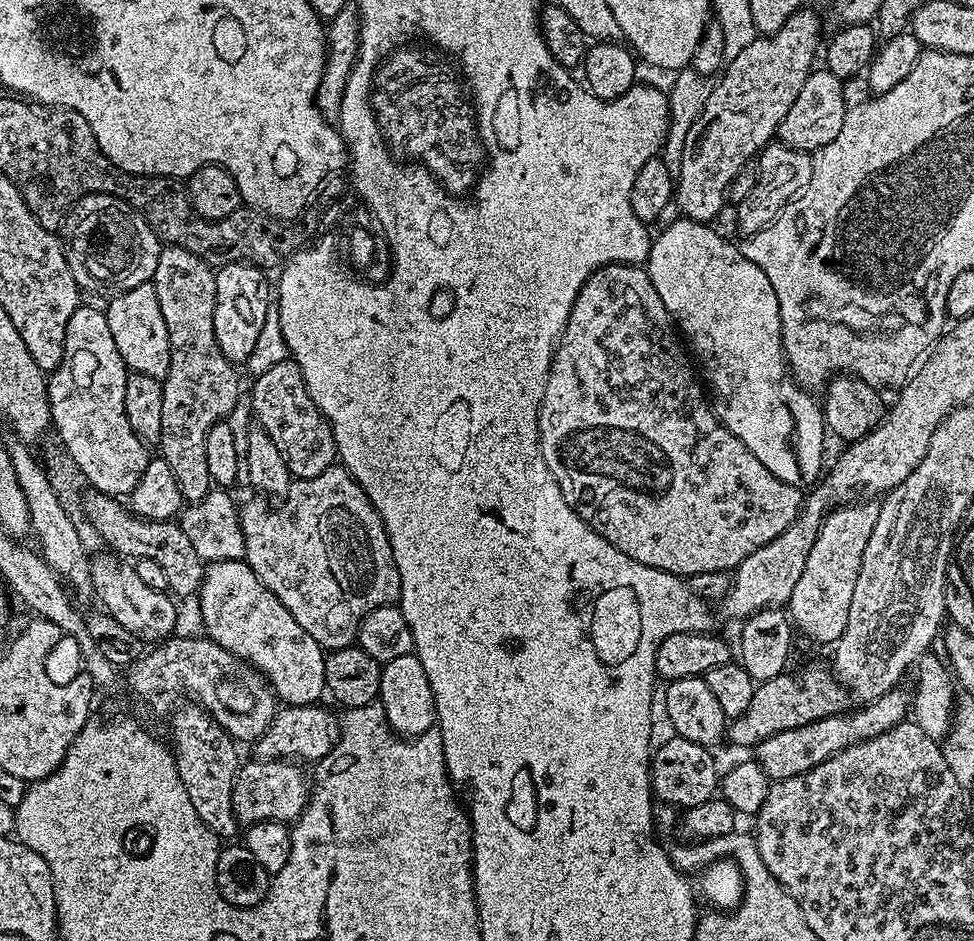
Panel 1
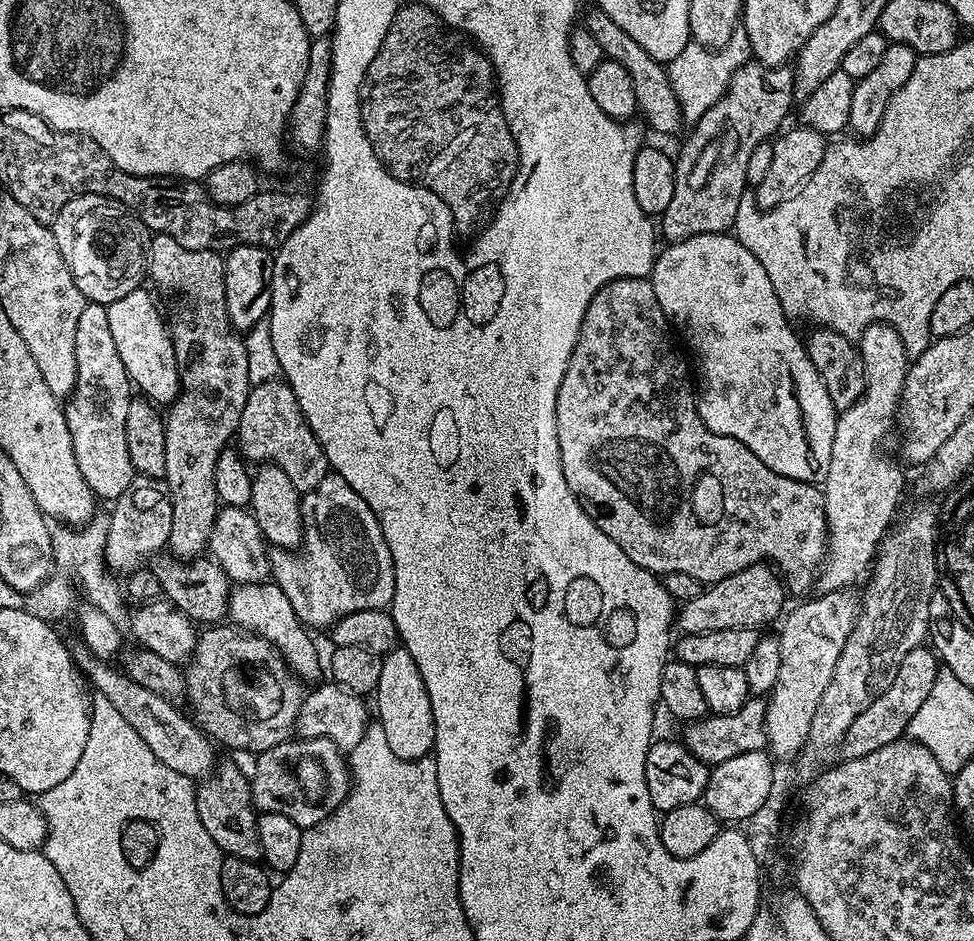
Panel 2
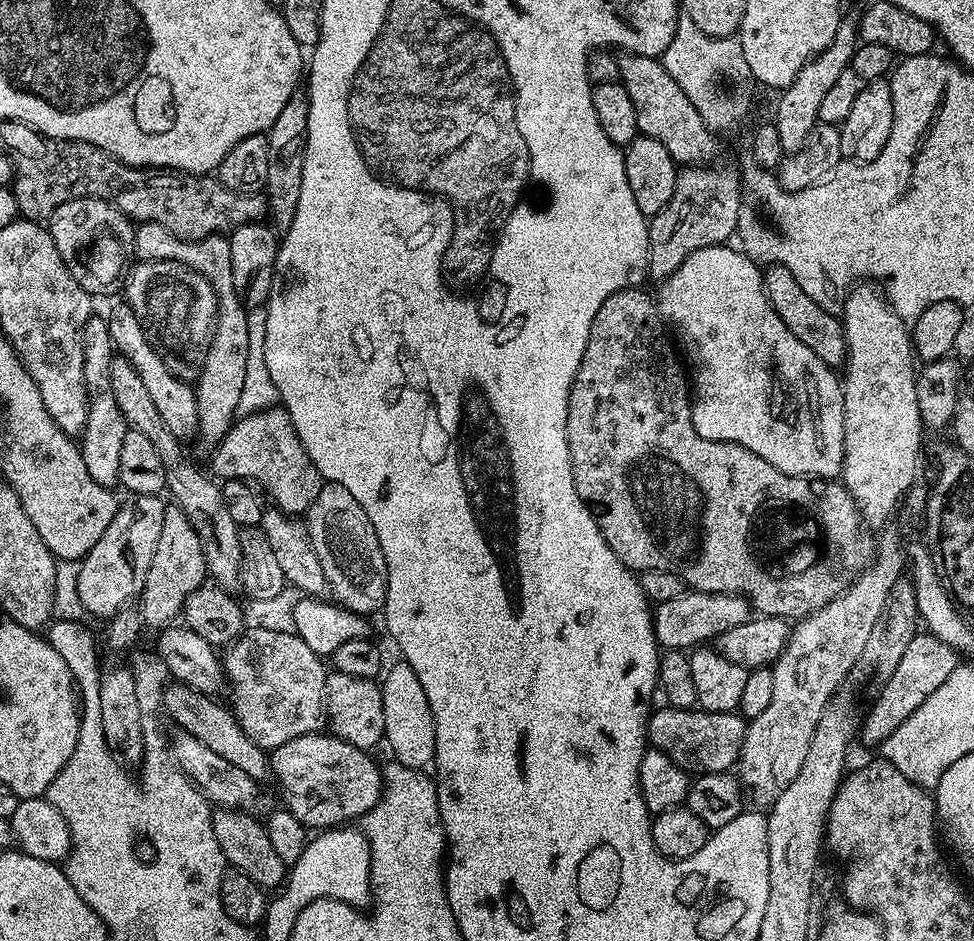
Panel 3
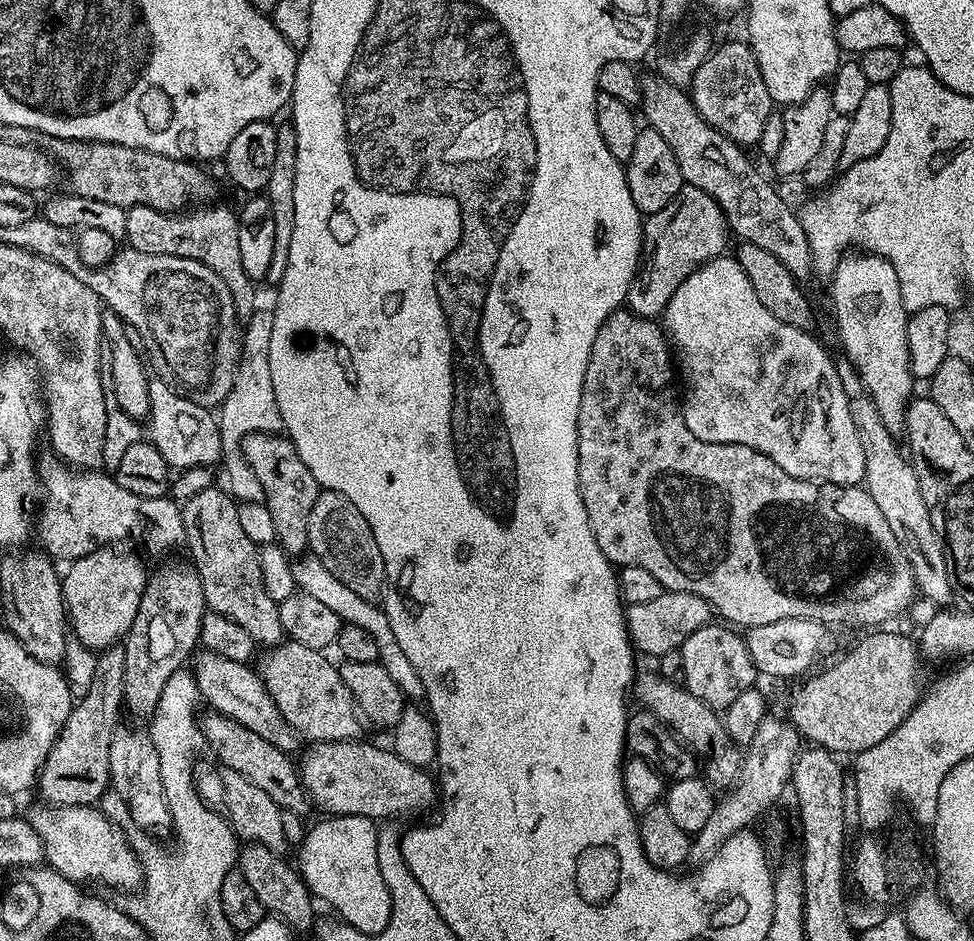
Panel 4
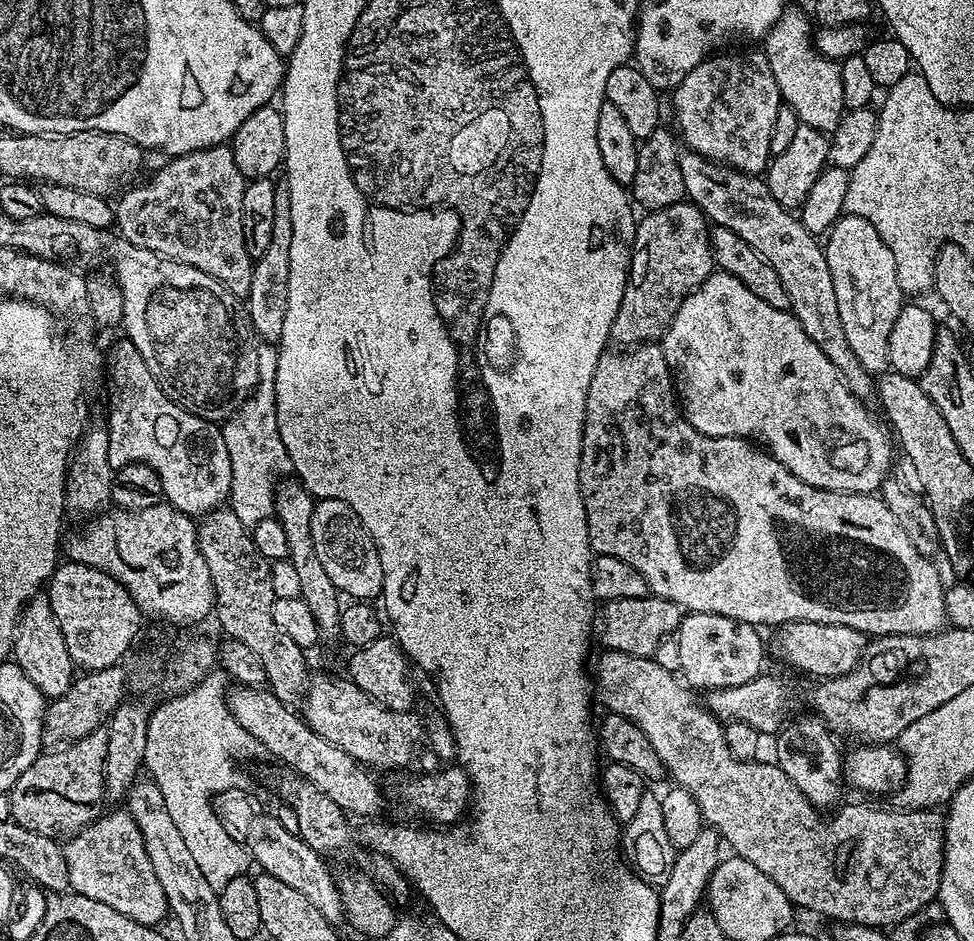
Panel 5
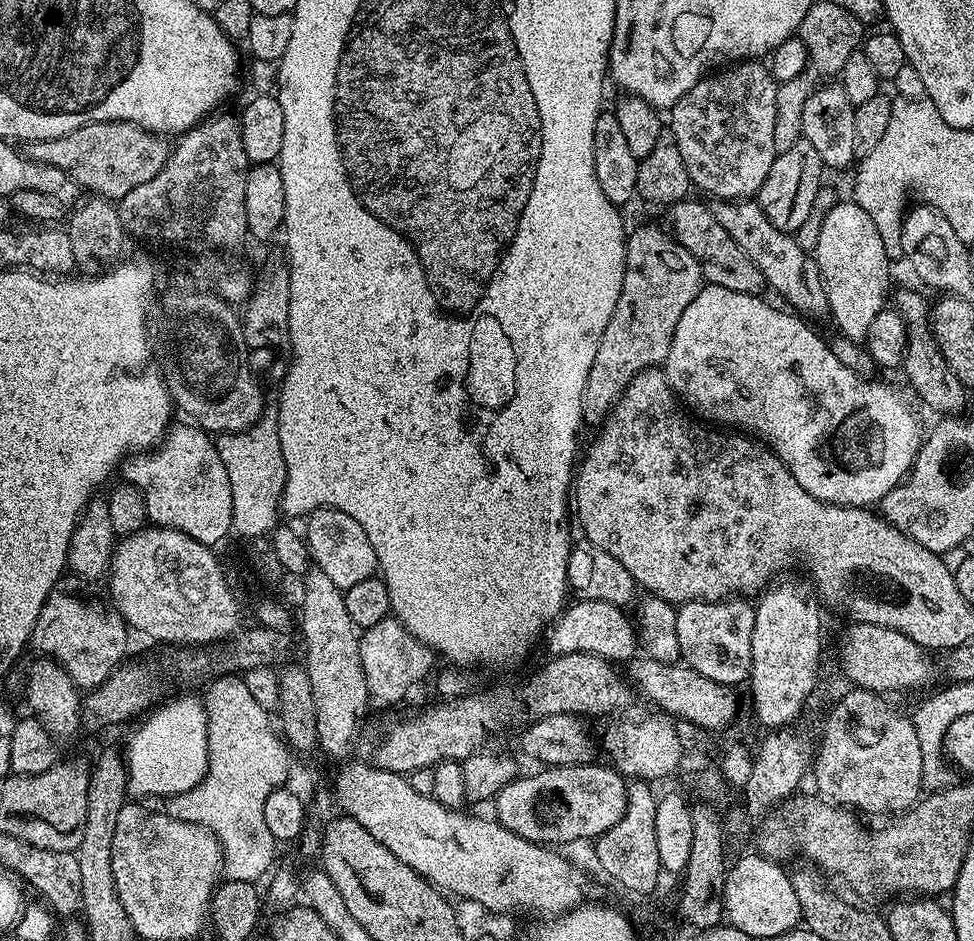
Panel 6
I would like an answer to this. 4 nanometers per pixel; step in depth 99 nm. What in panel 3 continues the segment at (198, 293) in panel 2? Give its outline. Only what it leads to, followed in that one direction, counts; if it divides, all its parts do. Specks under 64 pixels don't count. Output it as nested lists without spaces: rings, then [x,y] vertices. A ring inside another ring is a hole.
[[[140,222],[135,225],[135,229],[134,252],[140,260],[169,260],[190,266],[198,274],[202,274],[208,279],[216,295],[216,326],[212,329],[212,340],[208,343],[204,359],[198,364],[200,377],[194,380],[198,426],[200,427],[198,436],[199,439],[204,439],[208,446],[215,446],[232,429],[233,423],[237,419],[249,353],[249,331],[247,329],[249,309],[246,307],[245,301],[241,300],[240,295],[234,290],[234,270],[230,266],[230,239],[227,235],[217,234],[201,240],[180,240],[170,229],[158,222]],[[177,506],[165,507],[162,535],[158,538],[154,558],[150,558],[150,570],[146,570],[144,589],[138,597],[138,607],[145,629],[163,630],[175,625],[181,619],[186,598],[190,598],[190,594],[194,594],[194,590],[198,590],[205,583],[207,576],[208,567],[202,542],[190,518]]]

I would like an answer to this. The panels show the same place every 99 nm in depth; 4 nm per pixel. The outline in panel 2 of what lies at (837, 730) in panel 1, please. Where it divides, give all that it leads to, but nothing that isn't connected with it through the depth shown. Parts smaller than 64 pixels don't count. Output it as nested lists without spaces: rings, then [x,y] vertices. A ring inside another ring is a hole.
[[[921,646],[910,650],[906,658],[902,658],[902,666],[898,666],[898,674],[894,674],[894,682],[858,718],[854,718],[850,730],[844,735],[838,753],[840,760],[866,758],[866,754],[874,754],[874,750],[882,750],[882,746],[890,746],[890,742],[901,739],[910,726],[910,718],[918,714],[922,702],[930,695],[930,690],[942,671],[942,665],[933,649]]]

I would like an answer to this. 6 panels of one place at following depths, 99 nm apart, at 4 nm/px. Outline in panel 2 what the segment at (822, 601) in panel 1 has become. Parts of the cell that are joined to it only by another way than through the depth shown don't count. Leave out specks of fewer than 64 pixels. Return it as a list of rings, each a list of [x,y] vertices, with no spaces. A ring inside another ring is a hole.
[[[889,324],[870,325],[860,333],[858,347],[864,363],[866,390],[854,406],[843,409],[836,417],[830,474],[826,474],[822,485],[828,519],[828,554],[818,573],[821,593],[851,589],[863,574],[865,577],[897,519],[896,507],[904,492],[904,472],[884,453],[884,443],[892,427],[898,424],[910,357],[898,330]]]

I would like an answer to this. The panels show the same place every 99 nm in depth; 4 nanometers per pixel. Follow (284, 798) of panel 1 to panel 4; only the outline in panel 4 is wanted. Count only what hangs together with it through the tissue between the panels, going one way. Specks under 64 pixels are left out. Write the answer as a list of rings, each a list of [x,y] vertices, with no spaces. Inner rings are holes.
[[[359,739],[338,742],[316,742],[308,753],[303,753],[304,761],[299,761],[300,781],[308,791],[308,799],[321,808],[328,816],[365,816],[374,822],[380,819],[392,820],[395,816],[412,816],[415,812],[435,809],[438,804],[438,784],[427,776],[423,767],[410,765],[387,747],[375,748],[372,744],[360,744]]]

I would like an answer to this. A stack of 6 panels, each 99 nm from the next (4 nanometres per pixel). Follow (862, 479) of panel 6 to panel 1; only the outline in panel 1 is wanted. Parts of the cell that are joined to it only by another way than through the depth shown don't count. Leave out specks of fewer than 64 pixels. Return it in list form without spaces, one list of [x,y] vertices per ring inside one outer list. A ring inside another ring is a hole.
[[[683,218],[674,221],[670,226],[659,229],[655,233],[652,248],[648,251],[646,271],[650,282],[654,282],[654,290],[658,290],[658,298],[662,298],[662,306],[666,306],[666,310],[669,316],[672,317],[679,335],[686,341],[687,347],[690,349],[691,355],[694,357],[695,363],[698,365],[706,384],[706,379],[708,379],[709,385],[707,384],[707,387],[710,389],[710,404],[717,418],[720,419],[720,423],[724,425],[726,430],[730,430],[730,434],[734,434],[741,440],[750,450],[750,454],[754,454],[754,458],[758,458],[758,462],[762,462],[762,466],[766,466],[766,470],[770,470],[770,474],[774,474],[782,482],[793,484],[794,487],[801,490],[815,485],[821,479],[822,473],[826,468],[826,460],[824,464],[824,436],[826,437],[824,410],[821,401],[817,397],[815,400],[812,397],[815,395],[811,391],[801,388],[792,378],[784,354],[782,334],[780,333],[778,294],[774,294],[774,286],[770,286],[770,278],[766,278],[766,274],[762,274],[762,270],[758,270],[758,266],[754,262],[750,262],[750,258],[746,258],[743,250],[737,247],[737,245],[735,248],[726,237],[719,236],[712,229],[712,226],[699,220],[685,220]]]

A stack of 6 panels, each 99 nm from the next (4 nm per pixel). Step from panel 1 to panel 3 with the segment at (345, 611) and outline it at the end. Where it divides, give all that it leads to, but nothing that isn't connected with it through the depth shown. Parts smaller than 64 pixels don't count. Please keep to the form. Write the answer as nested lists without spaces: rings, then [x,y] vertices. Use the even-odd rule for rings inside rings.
[[[325,483],[308,508],[306,523],[328,579],[328,592],[336,595],[335,603],[352,612],[379,613],[388,593],[388,567],[382,558],[382,546],[378,546],[378,534],[370,526],[370,518],[366,518],[366,510],[362,510],[358,498],[346,486]]]

